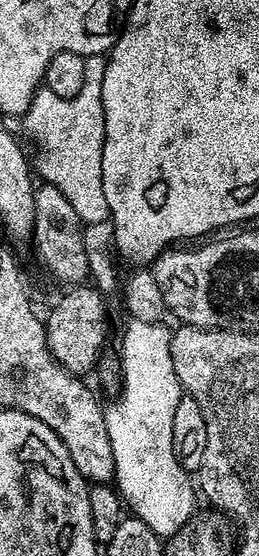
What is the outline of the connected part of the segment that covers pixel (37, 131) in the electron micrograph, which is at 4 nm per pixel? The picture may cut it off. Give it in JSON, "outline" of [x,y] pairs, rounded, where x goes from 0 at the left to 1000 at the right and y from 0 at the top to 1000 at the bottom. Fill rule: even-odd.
{"outline":[[[386,95],[328,104],[328,147],[301,171],[239,174],[178,158],[143,160],[85,218],[104,236],[166,263],[131,282],[135,309],[255,354],[320,403],[402,399],[421,372],[394,338],[394,264],[405,254],[405,200],[394,192],[394,142],[413,104]]]}

